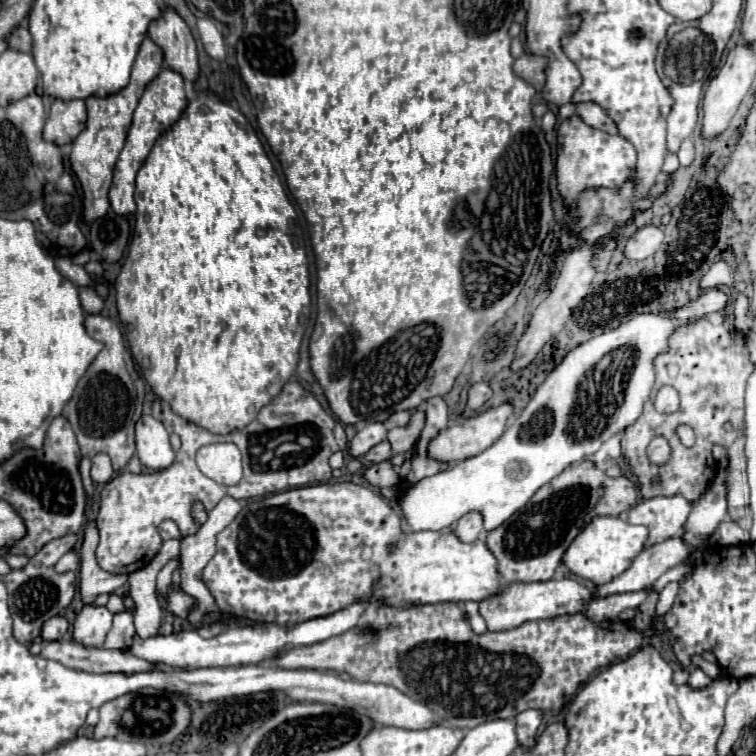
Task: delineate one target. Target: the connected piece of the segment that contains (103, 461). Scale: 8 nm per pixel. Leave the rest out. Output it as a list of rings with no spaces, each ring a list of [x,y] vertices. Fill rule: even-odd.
[[[106,454],[94,456],[92,458],[92,480],[96,484],[106,484],[112,476],[114,476],[114,470],[110,464],[110,456],[106,456]]]

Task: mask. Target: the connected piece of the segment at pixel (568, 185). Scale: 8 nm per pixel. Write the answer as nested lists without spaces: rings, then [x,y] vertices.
[[[576,114],[562,120],[556,132],[558,132],[556,178],[558,178],[558,192],[564,198],[564,206],[574,208],[580,192],[586,188],[598,188],[598,186],[616,188],[632,176],[632,170],[636,168],[636,152],[626,138],[610,136],[606,132],[590,128]]]

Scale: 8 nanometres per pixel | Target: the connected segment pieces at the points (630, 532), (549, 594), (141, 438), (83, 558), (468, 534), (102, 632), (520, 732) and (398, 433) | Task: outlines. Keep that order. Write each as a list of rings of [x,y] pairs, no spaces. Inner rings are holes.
[[[594,516],[568,546],[568,550],[562,556],[562,564],[572,574],[584,580],[590,580],[594,584],[606,584],[614,576],[620,576],[630,566],[634,556],[642,552],[646,536],[648,536],[648,530],[644,526],[632,526],[624,518]]]
[[[552,578],[546,582],[514,582],[506,584],[498,594],[480,600],[480,616],[484,618],[488,630],[510,630],[530,620],[544,620],[562,614],[574,614],[584,610],[586,602],[592,598],[590,588],[578,584],[572,578]]]
[[[142,414],[136,422],[136,454],[148,470],[162,470],[174,462],[168,432],[160,420]]]
[[[88,520],[82,536],[80,546],[80,594],[84,604],[90,604],[96,596],[104,592],[114,592],[124,582],[128,582],[126,574],[110,574],[102,568],[98,568],[96,562],[96,546],[98,546],[100,534],[94,520]]]
[[[470,512],[470,514],[462,516],[456,522],[454,534],[462,542],[474,542],[474,540],[478,540],[480,534],[482,534],[482,516],[478,512]]]
[[[84,606],[74,620],[72,638],[84,648],[102,648],[108,630],[112,628],[112,612],[108,608]]]
[[[526,710],[526,712],[520,712],[516,718],[516,736],[518,736],[518,742],[522,746],[534,746],[536,742],[536,732],[538,732],[538,726],[542,722],[542,712],[540,710]]]
[[[418,408],[418,410],[410,416],[410,422],[408,422],[406,426],[396,426],[396,428],[392,428],[392,430],[388,432],[388,440],[390,440],[390,444],[392,444],[392,452],[394,452],[394,454],[406,452],[406,450],[410,450],[410,448],[416,444],[420,432],[422,432],[422,428],[424,428],[424,418],[426,418],[426,412]]]

